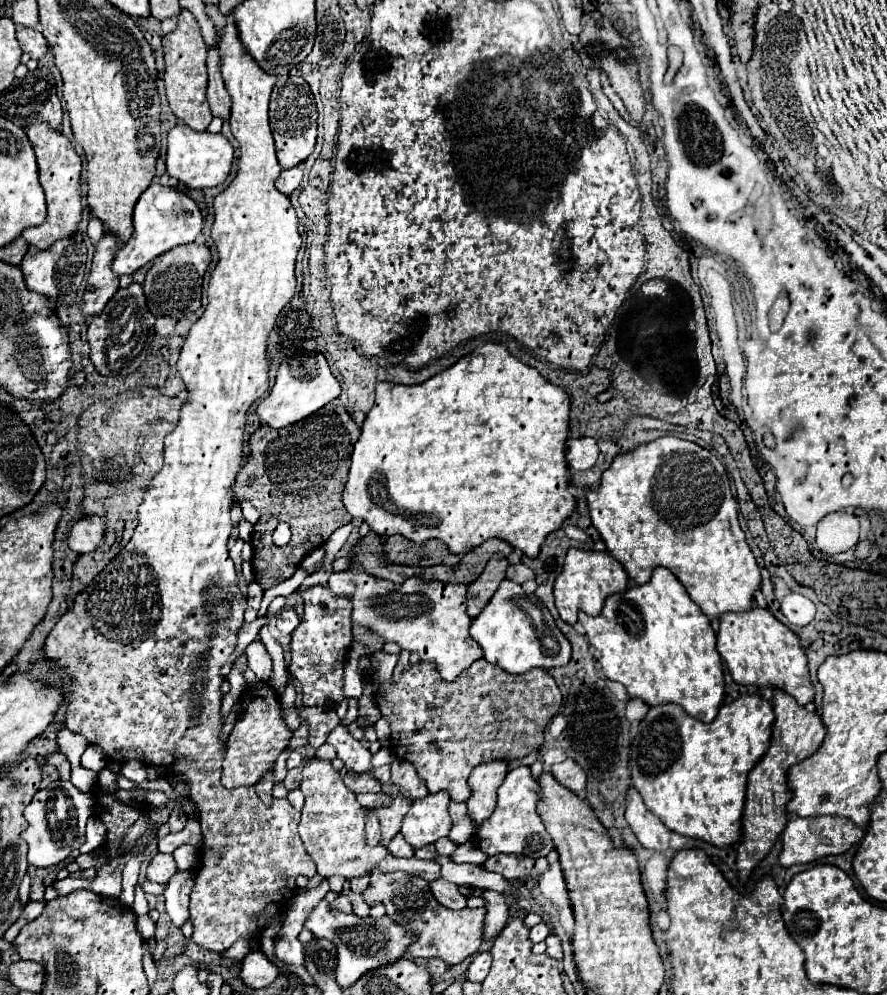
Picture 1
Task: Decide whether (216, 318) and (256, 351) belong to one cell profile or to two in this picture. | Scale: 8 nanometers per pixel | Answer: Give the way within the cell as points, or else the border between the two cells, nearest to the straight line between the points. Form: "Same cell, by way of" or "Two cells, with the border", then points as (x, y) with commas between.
Same cell, by way of (236, 335)

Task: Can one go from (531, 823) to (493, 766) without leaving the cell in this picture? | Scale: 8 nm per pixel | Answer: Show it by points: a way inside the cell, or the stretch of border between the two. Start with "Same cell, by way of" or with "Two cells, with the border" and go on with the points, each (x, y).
Two cells, with the border (479, 826), (494, 812), (497, 805), (498, 787), (502, 785), (509, 771)

